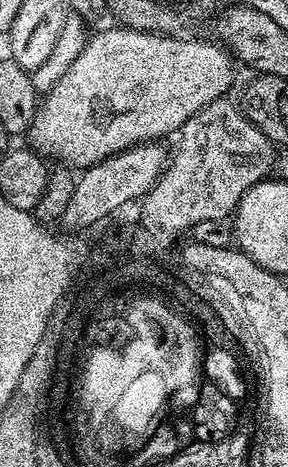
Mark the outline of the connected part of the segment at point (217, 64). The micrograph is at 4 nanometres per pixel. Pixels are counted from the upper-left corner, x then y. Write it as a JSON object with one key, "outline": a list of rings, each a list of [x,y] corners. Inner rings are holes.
{"outline":[[[121,26],[113,27],[98,33],[97,36],[93,35],[84,45],[82,54],[78,54],[78,58],[74,58],[70,70],[66,70],[66,74],[62,78],[58,78],[58,82],[51,90],[43,93],[36,110],[36,117],[26,133],[27,139],[32,139],[30,144],[35,151],[48,158],[53,156],[54,159],[60,160],[56,162],[63,162],[73,169],[78,168],[76,170],[88,169],[93,164],[102,162],[106,157],[114,155],[116,152],[125,151],[136,144],[160,142],[165,139],[163,136],[168,136],[171,132],[172,135],[179,133],[187,120],[194,114],[198,114],[198,110],[202,110],[210,102],[227,97],[231,93],[228,91],[232,88],[232,79],[235,78],[236,73],[238,76],[237,69],[230,64],[230,54],[219,43],[213,42],[211,44],[208,40],[178,40],[182,38],[177,38],[175,35],[157,35],[155,32],[140,32],[137,29]]]}

